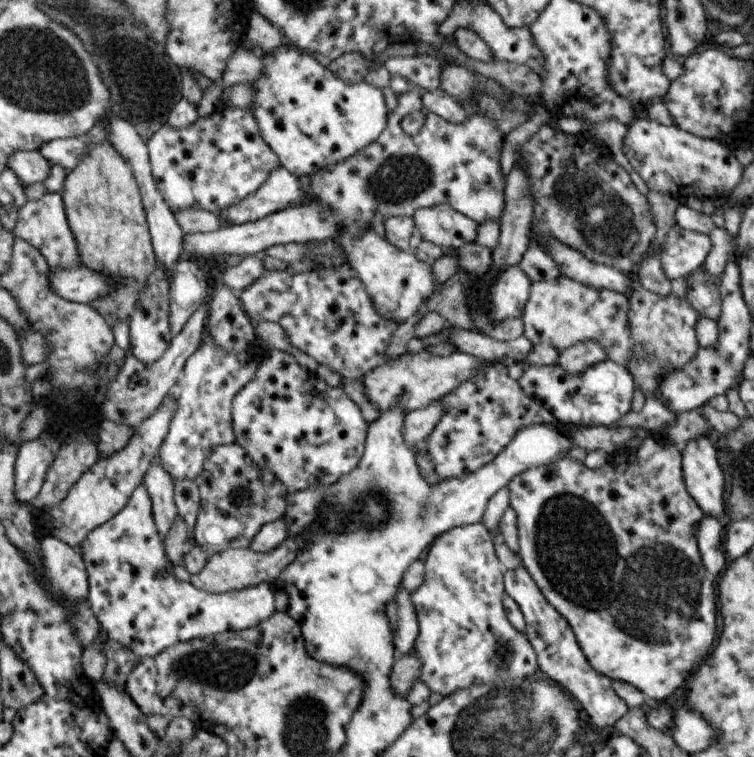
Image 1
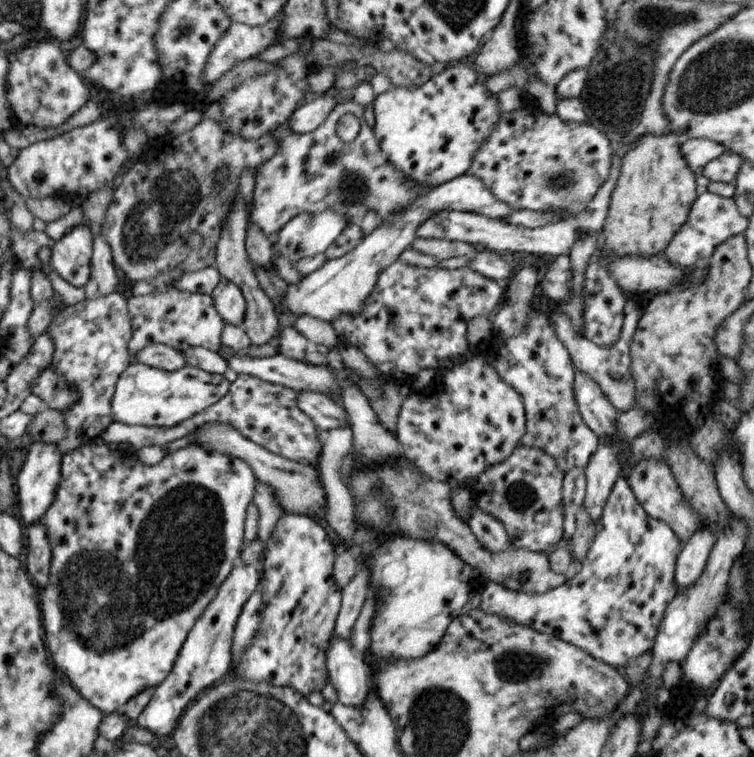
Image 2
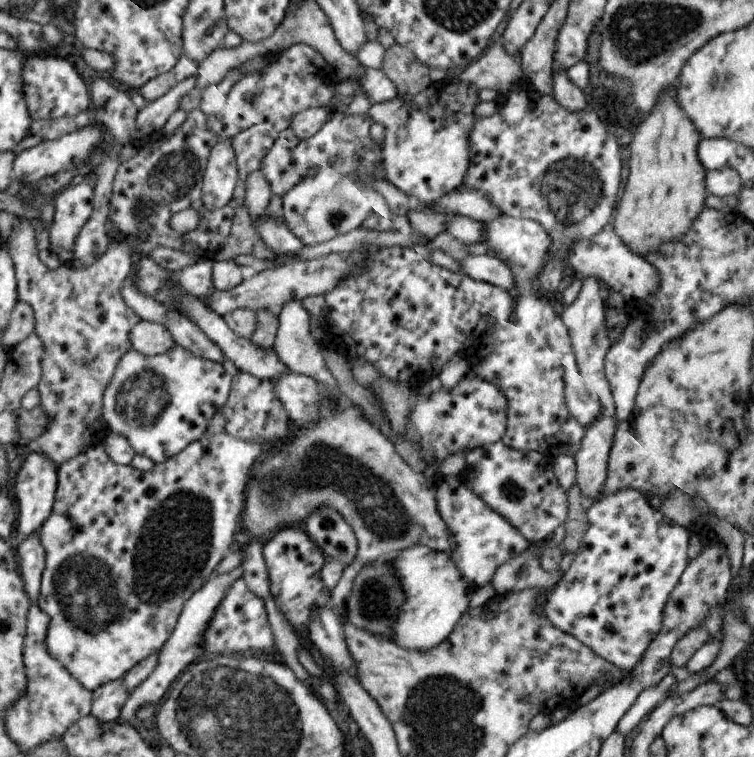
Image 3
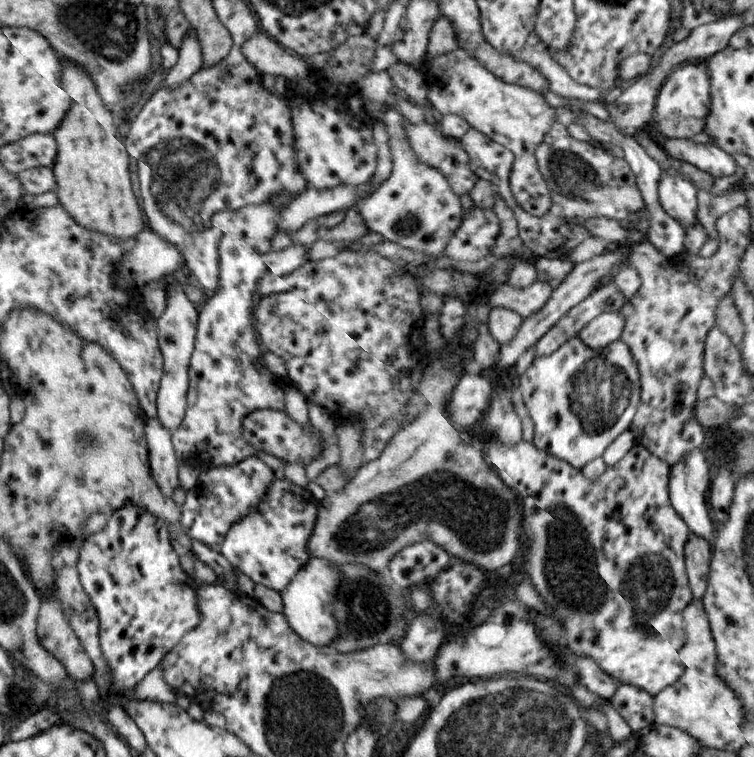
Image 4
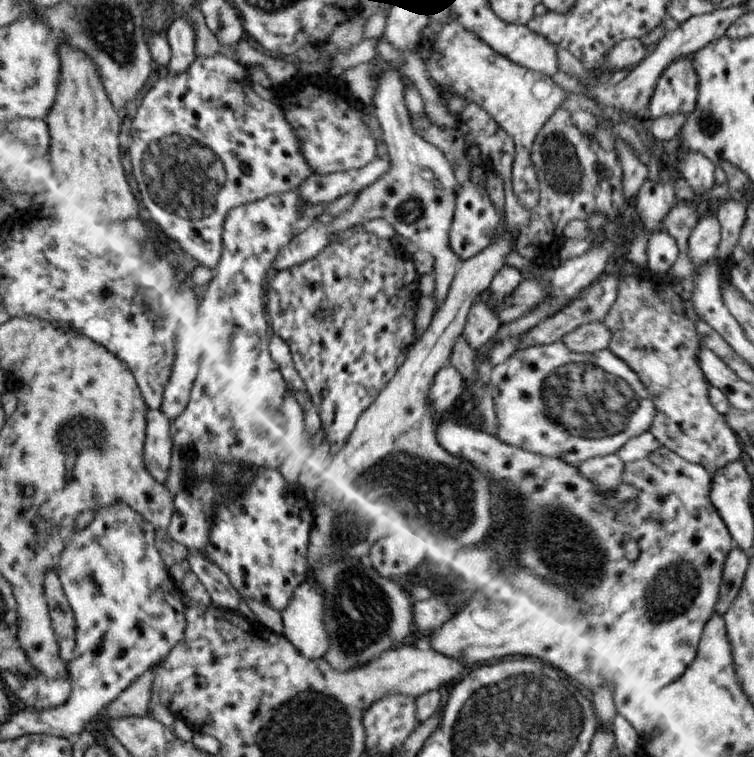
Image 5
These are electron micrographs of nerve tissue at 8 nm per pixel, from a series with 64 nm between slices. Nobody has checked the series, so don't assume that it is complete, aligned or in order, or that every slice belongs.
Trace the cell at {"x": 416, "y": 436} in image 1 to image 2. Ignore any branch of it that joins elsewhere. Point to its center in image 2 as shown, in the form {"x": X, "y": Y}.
{"x": 326, "y": 414}

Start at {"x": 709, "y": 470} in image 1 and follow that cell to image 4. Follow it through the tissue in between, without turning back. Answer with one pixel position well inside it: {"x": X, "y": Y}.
{"x": 689, "y": 481}

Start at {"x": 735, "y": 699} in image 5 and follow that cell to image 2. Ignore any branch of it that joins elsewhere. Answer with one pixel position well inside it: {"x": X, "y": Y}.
{"x": 71, "y": 738}

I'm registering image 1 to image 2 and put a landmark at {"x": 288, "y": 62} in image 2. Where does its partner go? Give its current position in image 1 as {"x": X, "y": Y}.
{"x": 478, "y": 64}

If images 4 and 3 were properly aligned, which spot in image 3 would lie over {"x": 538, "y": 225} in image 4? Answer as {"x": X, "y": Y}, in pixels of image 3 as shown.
{"x": 212, "y": 224}

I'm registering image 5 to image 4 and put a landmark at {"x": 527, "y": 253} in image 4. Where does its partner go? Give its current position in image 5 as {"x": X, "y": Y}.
{"x": 512, "y": 252}

